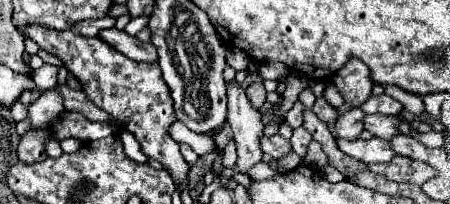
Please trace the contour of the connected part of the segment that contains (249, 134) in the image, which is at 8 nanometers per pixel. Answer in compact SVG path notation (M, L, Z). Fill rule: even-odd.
M236 81L228 85L228 125L232 127L234 141L238 145L238 161L240 169L250 169L262 159L262 151L258 149L258 141L264 131L262 115L250 105L246 93L240 89Z

